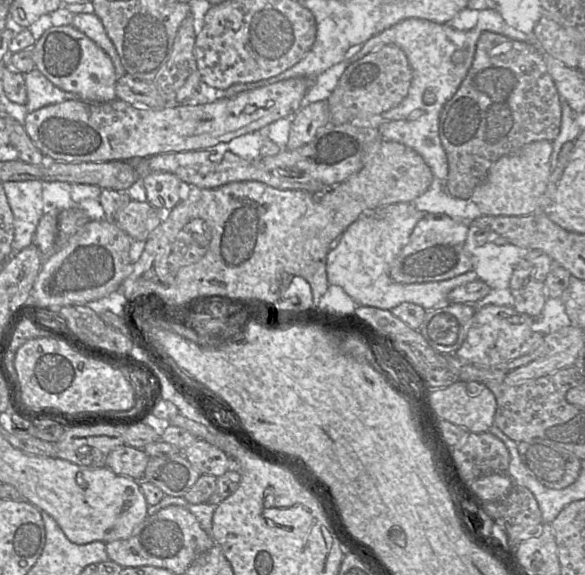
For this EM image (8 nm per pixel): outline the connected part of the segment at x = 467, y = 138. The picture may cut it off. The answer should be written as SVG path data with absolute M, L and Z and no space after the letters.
M482 32L466 77L440 114L439 137L448 161L446 191L458 199L470 199L475 187L486 178L498 159L534 141L552 142L560 132L561 117L561 98L541 53L530 44Z

